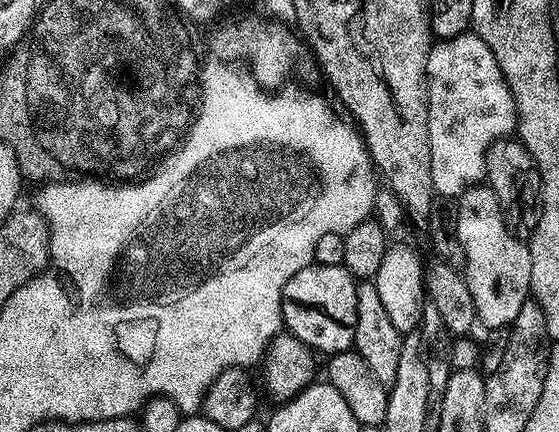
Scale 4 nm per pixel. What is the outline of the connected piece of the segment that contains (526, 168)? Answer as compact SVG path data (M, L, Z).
M502 138L494 141L485 155L485 180L495 198L499 198L499 206L513 235L528 241L541 217L539 203L541 175L537 164L533 161L533 155L528 152L520 139Z

